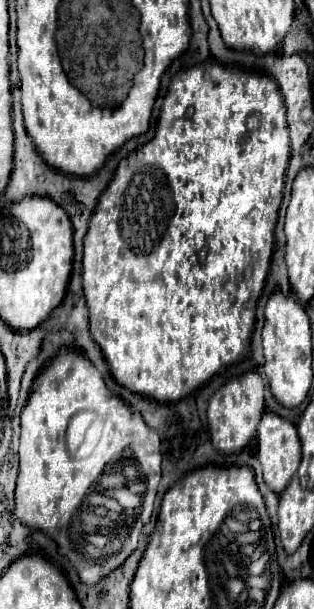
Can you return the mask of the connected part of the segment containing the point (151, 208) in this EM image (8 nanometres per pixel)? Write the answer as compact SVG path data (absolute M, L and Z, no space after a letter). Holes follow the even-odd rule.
M219 63L211 65L195 65L191 69L179 71L169 85L169 91L163 99L161 115L157 121L155 137L145 143L139 151L129 153L119 167L115 169L113 179L107 183L105 191L99 197L99 205L91 217L91 225L83 239L83 293L89 309L91 333L95 343L101 347L103 357L111 369L113 379L125 389L163 401L179 401L187 397L191 391L199 389L205 381L209 381L221 367L241 361L249 353L249 339L255 323L255 301L261 295L271 253L273 253L273 235L277 213L281 207L285 171L289 163L289 129L285 117L283 97L279 95L279 87L265 73L251 73L247 69L223 67ZM249 113L259 115L259 127L249 131L245 121Z

